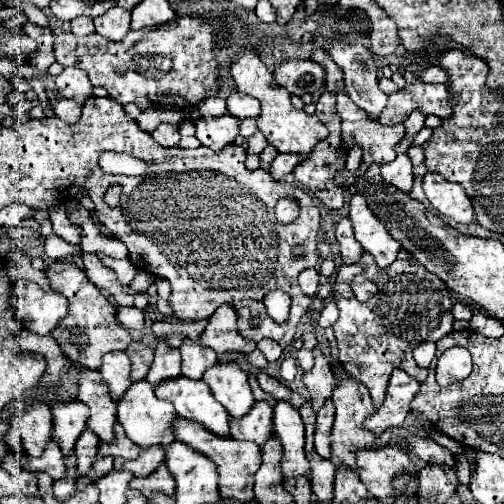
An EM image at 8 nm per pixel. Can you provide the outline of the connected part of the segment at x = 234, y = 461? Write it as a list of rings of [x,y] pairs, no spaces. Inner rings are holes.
[[[182,418],[176,420],[176,440],[188,444],[190,448],[204,454],[206,458],[210,458],[216,464],[222,498],[232,498],[238,502],[252,502],[254,500],[254,474],[262,462],[262,452],[260,452],[258,444],[234,440],[234,438],[212,436],[212,432],[208,432],[206,428],[200,428],[200,424],[192,424],[190,420],[182,420]]]

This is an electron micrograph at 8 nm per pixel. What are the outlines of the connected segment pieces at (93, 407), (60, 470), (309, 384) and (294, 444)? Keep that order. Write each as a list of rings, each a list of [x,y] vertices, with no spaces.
[[[80,370],[78,396],[90,408],[88,428],[100,436],[102,442],[114,442],[114,424],[116,424],[116,402],[110,398],[108,386],[100,372]]]
[[[56,442],[48,444],[48,448],[44,450],[44,456],[40,458],[32,458],[32,456],[24,456],[24,458],[16,458],[16,456],[8,456],[2,464],[6,470],[28,470],[28,472],[46,472],[50,474],[54,480],[62,480],[66,478],[66,464],[64,464],[64,456],[60,452],[60,448],[56,448]]]
[[[318,346],[314,348],[314,358],[316,358],[316,364],[314,364],[314,368],[310,372],[306,372],[302,376],[302,382],[310,390],[314,412],[318,412],[324,406],[324,402],[328,398],[332,398],[332,390],[338,384],[336,384],[336,378],[332,376],[332,370],[330,370],[328,360],[324,358],[324,354],[320,352]]]
[[[278,402],[274,406],[274,430],[284,446],[282,474],[286,480],[306,476],[310,478],[310,462],[304,454],[304,422],[296,408],[288,402]]]

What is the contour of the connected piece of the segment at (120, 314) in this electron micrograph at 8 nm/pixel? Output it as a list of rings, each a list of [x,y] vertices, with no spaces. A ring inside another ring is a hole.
[[[118,308],[116,310],[116,318],[120,320],[122,326],[126,326],[130,330],[144,328],[144,314],[138,308]]]

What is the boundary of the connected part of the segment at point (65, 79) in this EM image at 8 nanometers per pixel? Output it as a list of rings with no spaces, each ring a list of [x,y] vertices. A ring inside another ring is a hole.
[[[64,68],[64,72],[56,76],[56,88],[64,98],[70,98],[78,104],[84,104],[92,96],[88,74],[80,72],[80,68]]]

